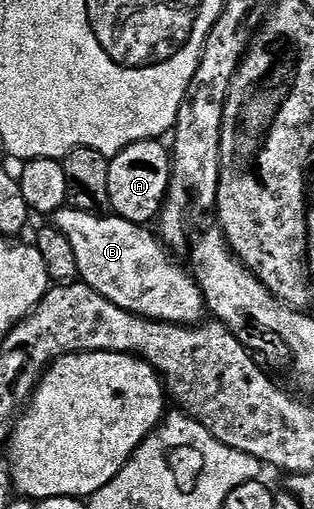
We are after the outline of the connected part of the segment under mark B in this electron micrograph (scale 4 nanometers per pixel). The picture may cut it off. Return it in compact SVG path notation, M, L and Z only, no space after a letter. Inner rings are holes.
M75 208L56 211L54 225L64 233L66 240L70 240L70 245L74 248L74 257L78 260L79 281L106 296L106 300L118 304L118 308L129 310L142 318L152 318L156 322L173 322L175 326L190 326L205 317L204 297L195 278L168 255L169 247L153 231L152 235L148 228L128 222L124 218L87 214L86 211Z

